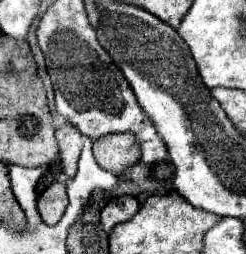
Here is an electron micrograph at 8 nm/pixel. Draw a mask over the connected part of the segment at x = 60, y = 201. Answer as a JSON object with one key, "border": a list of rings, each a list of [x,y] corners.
{"border":[[[54,182],[44,190],[44,194],[38,198],[38,210],[40,216],[46,224],[56,224],[64,210],[68,206],[68,196],[66,196],[66,186],[62,182]]]}

